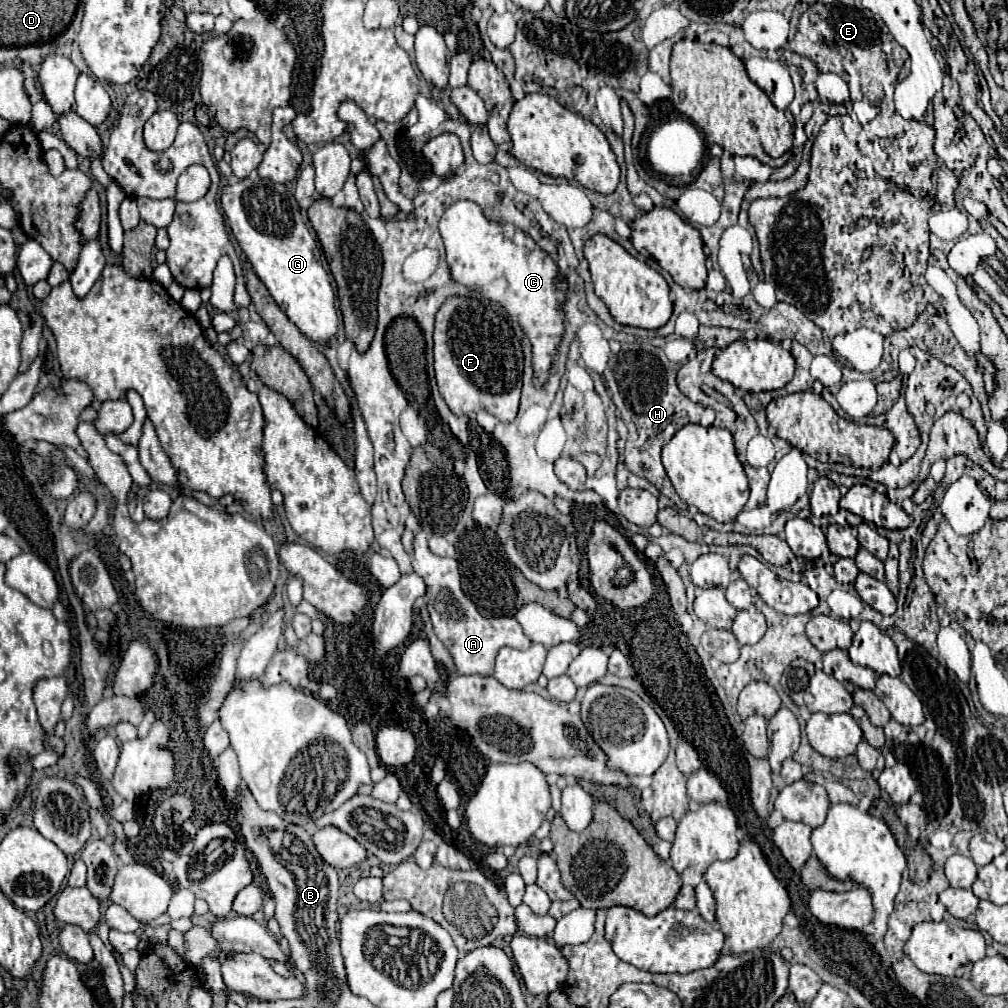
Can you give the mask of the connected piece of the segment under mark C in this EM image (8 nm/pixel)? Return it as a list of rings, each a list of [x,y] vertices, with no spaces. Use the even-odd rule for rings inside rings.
[[[473,201],[453,203],[439,221],[439,233],[447,249],[447,263],[453,279],[467,287],[479,287],[485,297],[501,303],[519,321],[533,343],[535,383],[545,383],[563,335],[559,303],[567,293],[565,283],[555,283],[559,273],[551,257],[523,231],[517,231],[515,239],[503,237],[501,225],[485,219],[479,205]]]

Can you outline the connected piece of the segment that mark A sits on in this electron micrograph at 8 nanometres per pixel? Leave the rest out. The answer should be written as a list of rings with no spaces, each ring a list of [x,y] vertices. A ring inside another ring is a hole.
[[[417,531],[413,541],[413,571],[427,585],[427,609],[431,613],[433,629],[437,637],[451,651],[457,671],[461,675],[489,677],[495,669],[495,655],[501,647],[529,649],[531,641],[521,633],[521,625],[513,617],[483,617],[477,605],[463,593],[459,563],[449,557],[439,557],[427,547],[427,533]],[[463,595],[463,597],[461,597]]]

